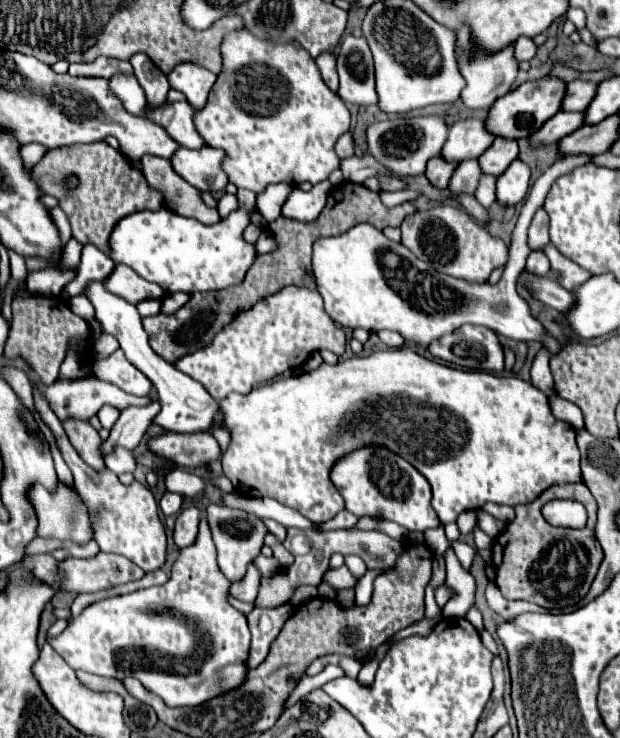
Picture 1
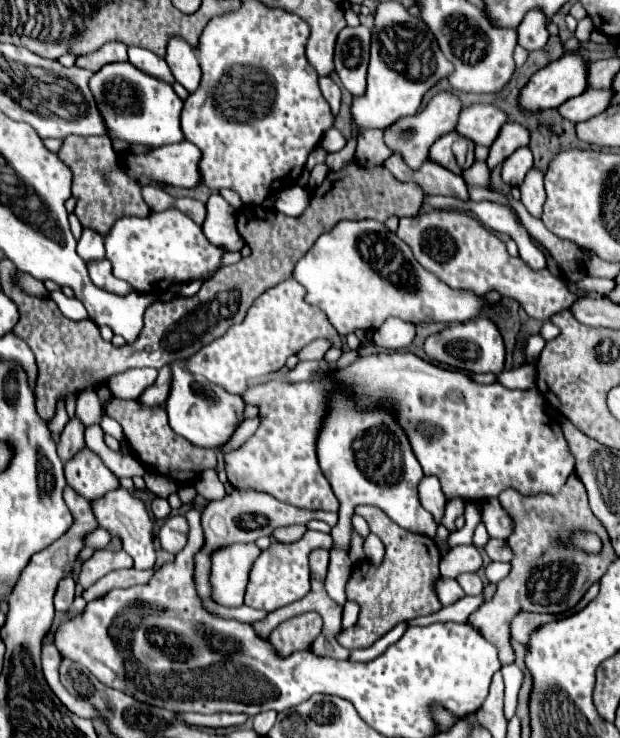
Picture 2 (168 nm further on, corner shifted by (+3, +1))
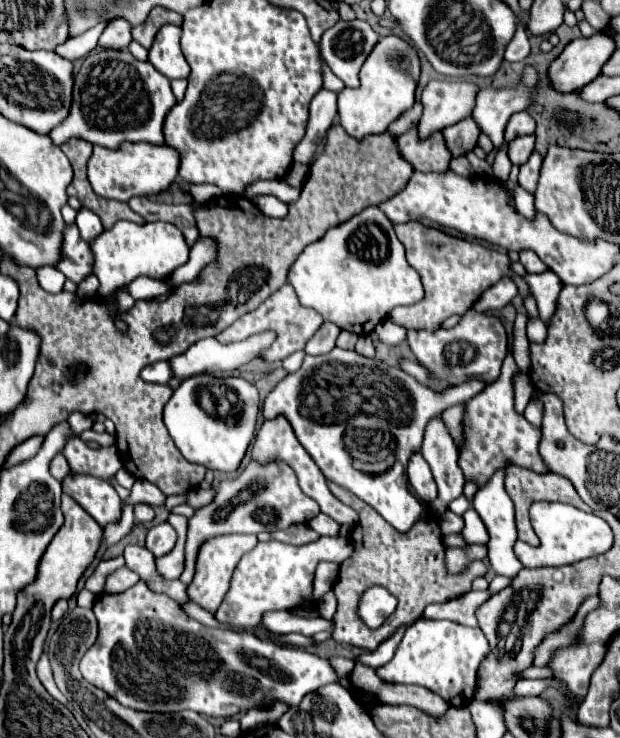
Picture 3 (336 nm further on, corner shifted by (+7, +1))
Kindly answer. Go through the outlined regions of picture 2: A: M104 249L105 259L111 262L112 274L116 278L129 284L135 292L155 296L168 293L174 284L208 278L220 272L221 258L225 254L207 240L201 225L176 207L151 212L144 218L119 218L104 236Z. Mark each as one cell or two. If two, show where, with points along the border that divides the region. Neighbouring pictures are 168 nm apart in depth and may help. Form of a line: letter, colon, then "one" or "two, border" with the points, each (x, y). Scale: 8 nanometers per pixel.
A: one

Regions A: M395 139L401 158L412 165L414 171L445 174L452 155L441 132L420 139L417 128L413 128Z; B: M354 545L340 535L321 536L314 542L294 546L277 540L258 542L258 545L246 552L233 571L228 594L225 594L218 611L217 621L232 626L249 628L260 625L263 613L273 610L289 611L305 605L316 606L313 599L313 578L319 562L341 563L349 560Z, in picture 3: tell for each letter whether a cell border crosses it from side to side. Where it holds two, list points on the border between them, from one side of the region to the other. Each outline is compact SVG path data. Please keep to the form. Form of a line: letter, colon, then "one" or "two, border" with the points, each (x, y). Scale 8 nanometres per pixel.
A: one
B: one

